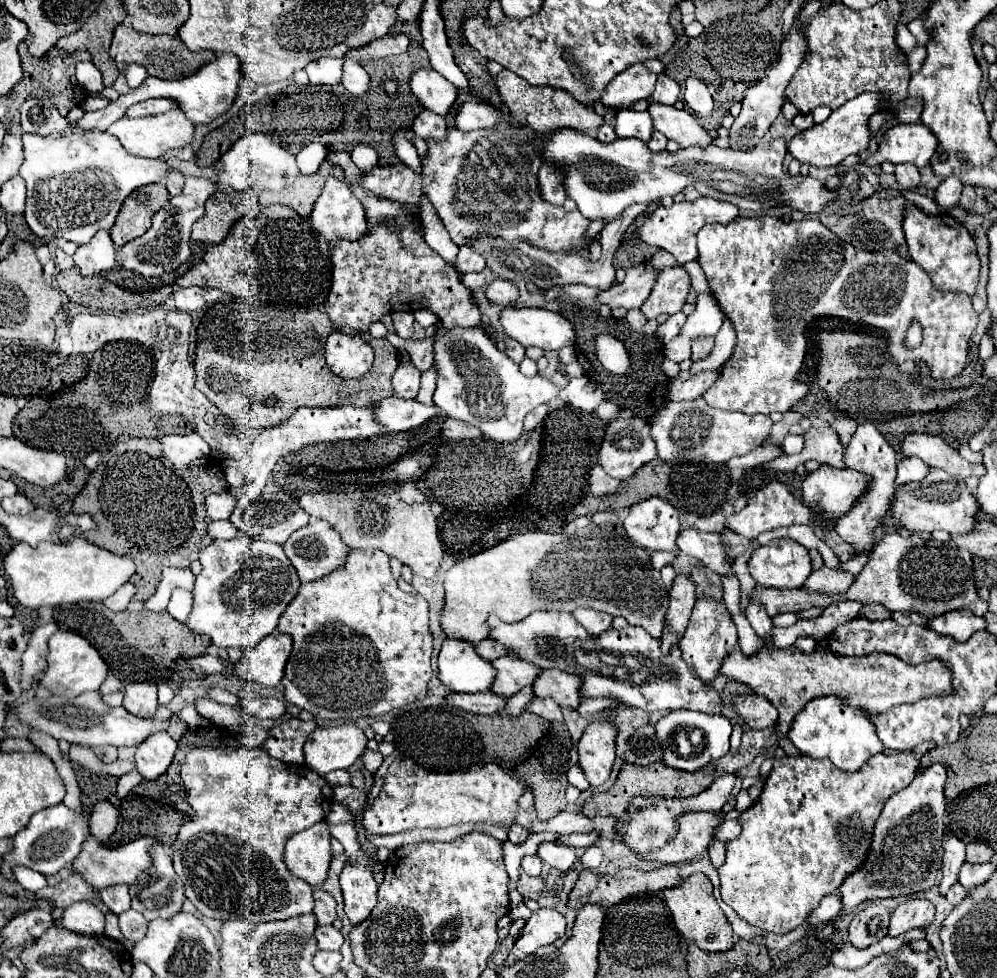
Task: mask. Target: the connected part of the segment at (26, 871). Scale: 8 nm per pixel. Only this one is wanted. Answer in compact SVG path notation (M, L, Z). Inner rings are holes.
M14 866L14 876L22 884L22 888L26 888L30 892L38 892L46 886L46 878L40 872L34 872L26 866Z

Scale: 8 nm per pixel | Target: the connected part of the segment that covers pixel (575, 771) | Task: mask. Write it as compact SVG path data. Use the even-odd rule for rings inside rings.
M578 764L572 766L572 768L568 770L568 782L570 782L574 788L578 788L580 792L584 792L584 790L590 788L590 784L586 782L586 776L584 776L584 772L580 770Z

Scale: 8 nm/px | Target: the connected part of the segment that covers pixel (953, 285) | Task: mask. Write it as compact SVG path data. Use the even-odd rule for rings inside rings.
M910 206L904 214L904 234L906 234L906 242L908 242L908 250L910 250L910 258L920 264L926 272L930 272L930 278L934 282L936 288L940 290L950 290L950 292L964 292L968 296L974 294L976 284L978 284L978 274L980 274L980 258L976 254L976 244L972 240L972 236L968 234L968 230L954 220L948 214L938 214L938 216L930 216L926 212L922 212L916 206Z

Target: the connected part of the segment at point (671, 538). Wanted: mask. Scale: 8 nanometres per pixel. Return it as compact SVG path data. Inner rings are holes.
M652 496L650 500L630 506L624 530L638 546L650 552L676 552L678 512L670 502Z

